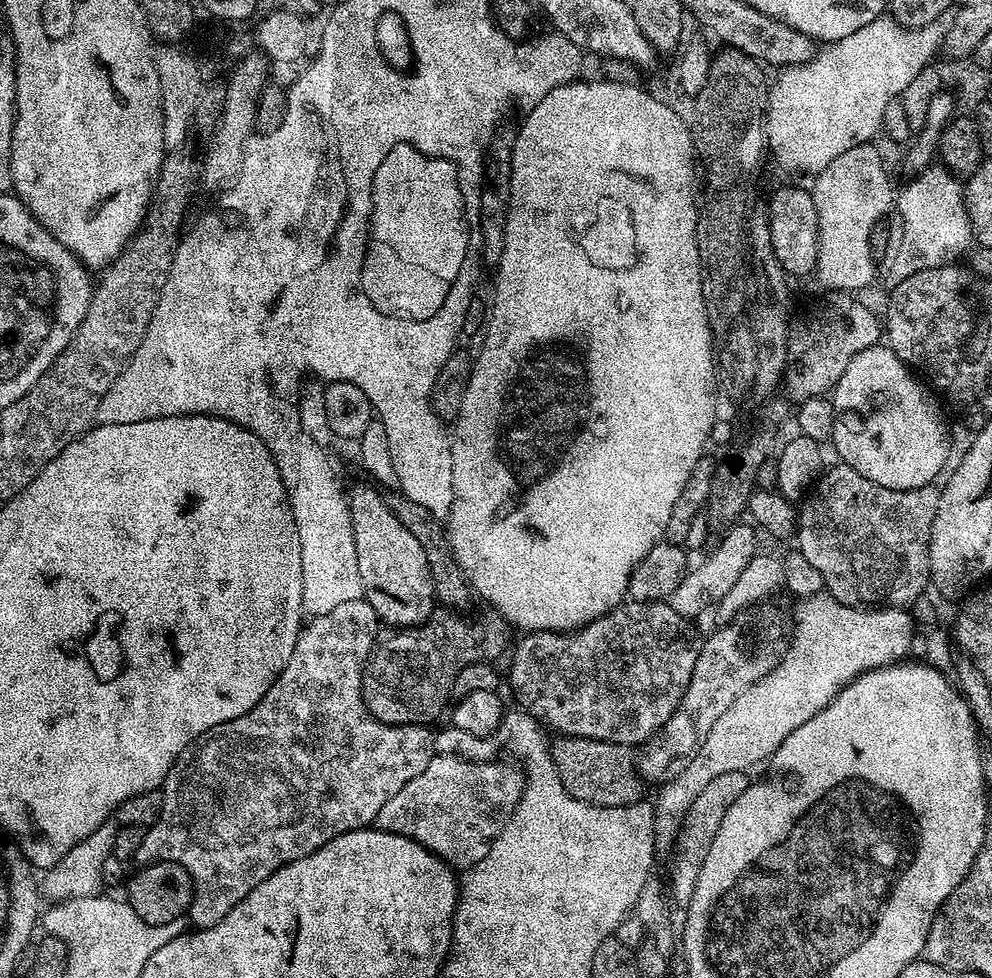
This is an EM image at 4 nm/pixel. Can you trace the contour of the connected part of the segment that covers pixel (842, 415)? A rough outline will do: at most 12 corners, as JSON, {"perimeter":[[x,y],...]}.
{"perimeter":[[895,348],[830,396],[841,461],[890,490],[932,484],[944,420]]}

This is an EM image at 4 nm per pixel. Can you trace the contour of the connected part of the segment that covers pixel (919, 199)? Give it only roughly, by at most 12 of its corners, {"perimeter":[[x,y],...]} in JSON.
{"perimeter":[[943,166],[898,192],[889,285],[939,269],[973,239],[961,181]]}

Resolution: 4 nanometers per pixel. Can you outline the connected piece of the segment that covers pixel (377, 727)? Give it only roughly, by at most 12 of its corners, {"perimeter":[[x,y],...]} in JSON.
{"perimeter":[[361,598],[162,785],[136,848],[222,922],[432,761],[360,696]]}

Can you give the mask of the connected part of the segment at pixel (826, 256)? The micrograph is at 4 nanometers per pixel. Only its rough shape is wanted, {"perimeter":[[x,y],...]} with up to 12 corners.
{"perimeter":[[875,143],[815,177],[815,271],[836,290],[876,279],[872,231],[893,203]]}

